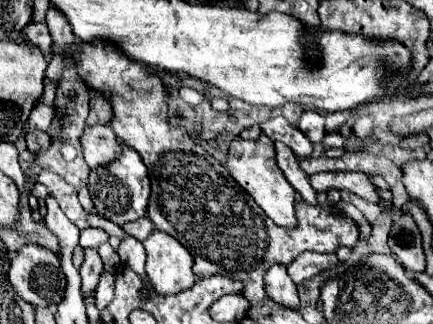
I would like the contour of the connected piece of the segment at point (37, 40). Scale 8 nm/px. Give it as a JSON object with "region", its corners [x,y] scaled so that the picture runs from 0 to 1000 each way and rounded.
{"region":[[[97,68],[97,74],[65,74],[60,105],[65,105],[65,117],[69,117],[74,136],[92,142],[92,154],[97,154],[102,167],[115,167],[115,148],[120,148],[120,111],[115,111],[115,99],[111,99],[106,68]]]}

